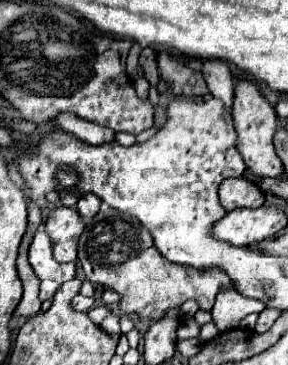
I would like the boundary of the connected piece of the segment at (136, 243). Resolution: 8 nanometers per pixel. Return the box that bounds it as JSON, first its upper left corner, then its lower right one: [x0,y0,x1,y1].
[78,208,232,320]

